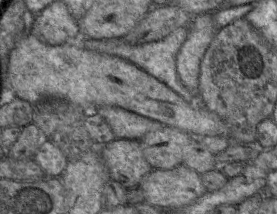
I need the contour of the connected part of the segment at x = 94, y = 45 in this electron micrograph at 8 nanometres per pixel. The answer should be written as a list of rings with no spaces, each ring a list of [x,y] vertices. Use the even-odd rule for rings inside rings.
[[[180,27],[161,40],[143,43],[140,45],[131,45],[125,42],[123,38],[96,40],[88,37],[81,37],[81,44],[89,50],[125,59],[167,85],[187,102],[201,103],[199,96],[197,94],[191,94],[190,91],[182,84],[176,72],[176,55],[186,40],[187,35],[188,27]]]

